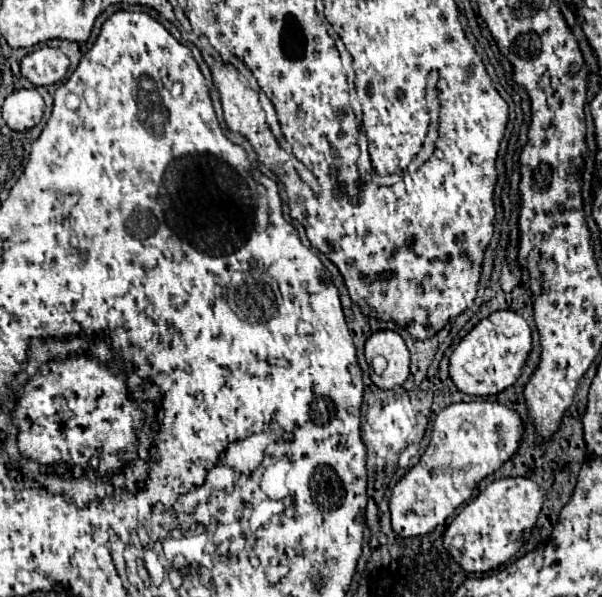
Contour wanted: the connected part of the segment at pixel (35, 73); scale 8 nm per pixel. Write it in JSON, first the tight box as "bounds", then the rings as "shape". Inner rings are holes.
{"bounds":[20,47,68,85],"shape":[[[40,47],[20,61],[20,73],[32,85],[52,85],[58,83],[68,71],[68,57],[60,49]]]}

